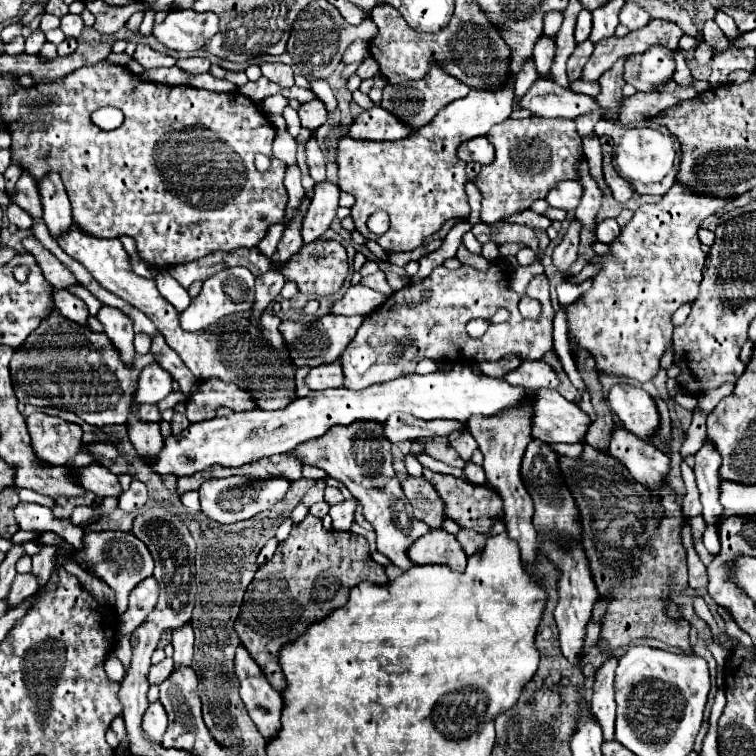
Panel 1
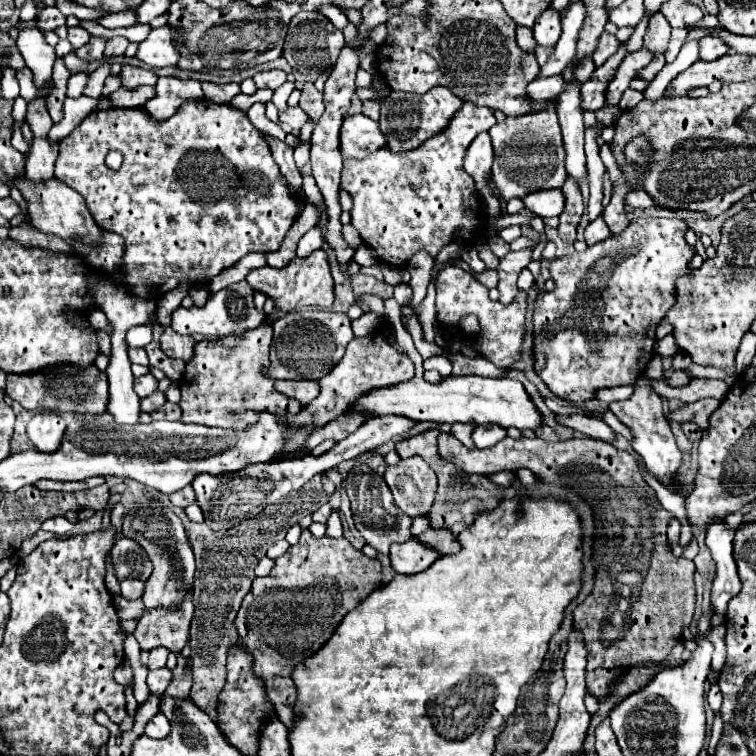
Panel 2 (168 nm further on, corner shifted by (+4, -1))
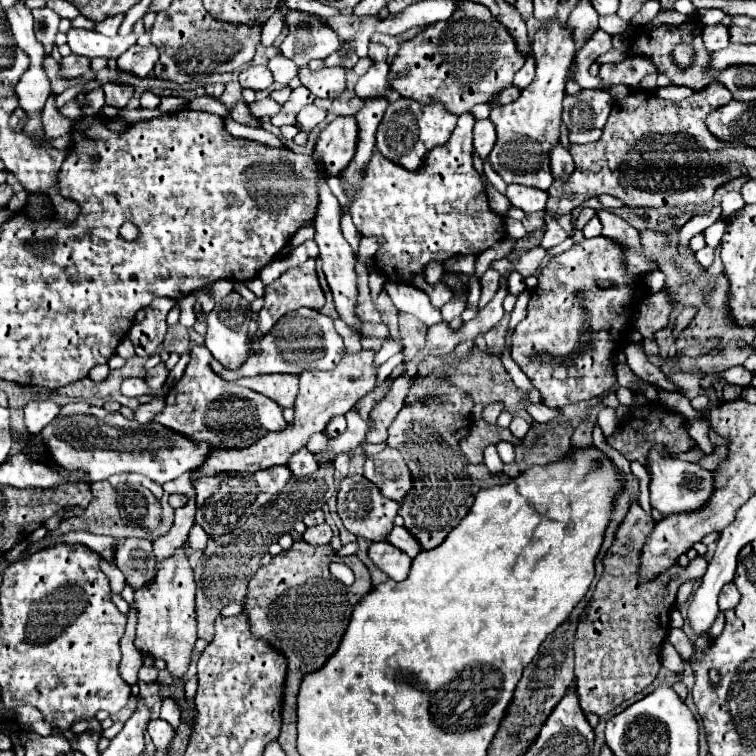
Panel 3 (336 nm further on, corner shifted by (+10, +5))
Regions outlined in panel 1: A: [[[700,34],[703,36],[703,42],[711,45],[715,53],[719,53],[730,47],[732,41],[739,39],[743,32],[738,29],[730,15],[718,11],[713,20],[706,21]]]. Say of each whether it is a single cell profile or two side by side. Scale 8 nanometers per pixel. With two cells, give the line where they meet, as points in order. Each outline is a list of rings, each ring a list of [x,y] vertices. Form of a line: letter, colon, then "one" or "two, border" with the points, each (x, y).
A: two, border (713, 19), (717, 27), (731, 41)

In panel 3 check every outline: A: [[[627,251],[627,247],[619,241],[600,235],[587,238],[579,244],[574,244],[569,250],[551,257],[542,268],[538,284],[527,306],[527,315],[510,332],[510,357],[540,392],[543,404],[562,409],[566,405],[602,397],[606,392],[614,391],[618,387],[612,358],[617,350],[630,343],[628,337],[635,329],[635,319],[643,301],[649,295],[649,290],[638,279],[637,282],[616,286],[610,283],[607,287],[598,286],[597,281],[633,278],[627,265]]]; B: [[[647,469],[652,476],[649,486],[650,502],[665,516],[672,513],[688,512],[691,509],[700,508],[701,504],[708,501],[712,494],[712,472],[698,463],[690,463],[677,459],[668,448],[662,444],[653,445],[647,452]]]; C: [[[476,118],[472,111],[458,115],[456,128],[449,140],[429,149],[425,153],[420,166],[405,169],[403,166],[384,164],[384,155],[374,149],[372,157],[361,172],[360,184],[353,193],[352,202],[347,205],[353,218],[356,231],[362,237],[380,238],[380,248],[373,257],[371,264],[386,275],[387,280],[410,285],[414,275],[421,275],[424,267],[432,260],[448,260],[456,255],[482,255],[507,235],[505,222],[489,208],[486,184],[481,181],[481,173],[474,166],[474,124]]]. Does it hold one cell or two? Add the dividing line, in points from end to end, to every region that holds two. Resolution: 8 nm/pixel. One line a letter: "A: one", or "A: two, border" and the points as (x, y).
A: one
B: one
C: one

